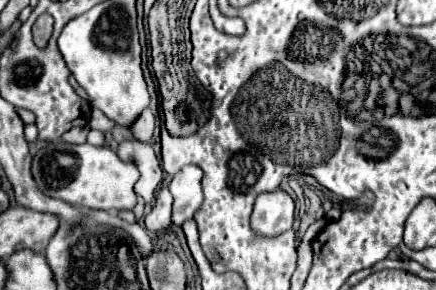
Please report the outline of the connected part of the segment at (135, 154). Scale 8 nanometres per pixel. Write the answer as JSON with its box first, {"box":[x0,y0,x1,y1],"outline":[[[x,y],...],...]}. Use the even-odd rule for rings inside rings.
{"box":[117,140,163,204],"outline":[[[125,140],[125,142],[119,144],[117,154],[119,154],[121,160],[131,162],[131,164],[137,166],[141,176],[135,184],[135,194],[141,196],[147,204],[151,204],[153,202],[153,192],[163,180],[163,168],[161,168],[153,148],[147,142]]]}

